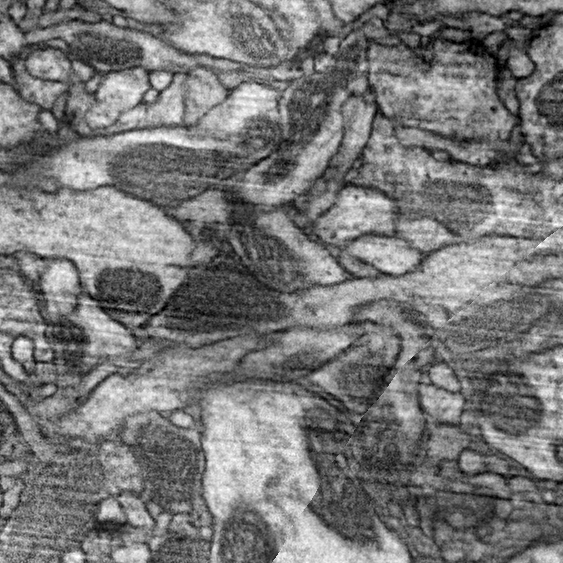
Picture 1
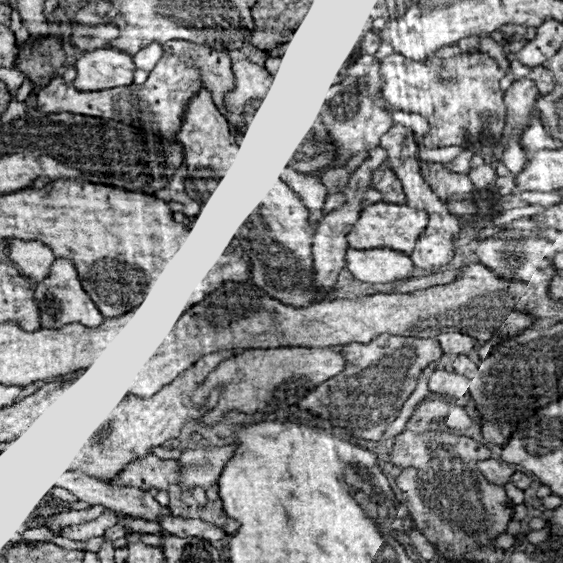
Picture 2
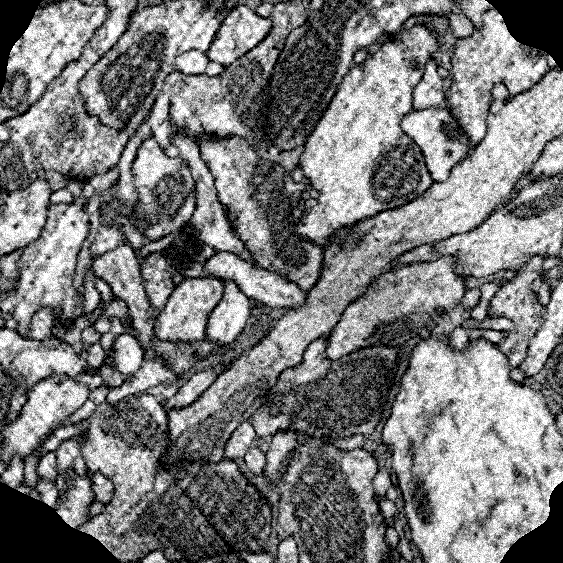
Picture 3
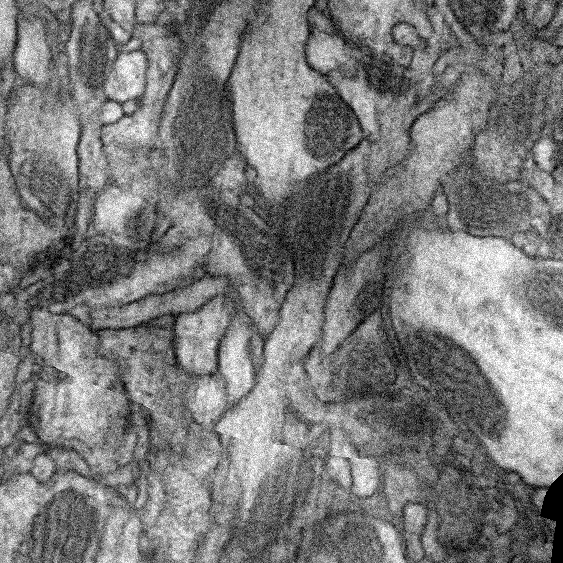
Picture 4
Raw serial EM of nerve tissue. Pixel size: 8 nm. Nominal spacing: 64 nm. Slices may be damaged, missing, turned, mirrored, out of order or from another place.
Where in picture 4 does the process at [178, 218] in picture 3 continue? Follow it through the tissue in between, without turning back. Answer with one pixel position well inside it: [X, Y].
[129, 214]

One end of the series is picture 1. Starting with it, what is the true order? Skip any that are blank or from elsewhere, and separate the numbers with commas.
1, 4, 2, 3

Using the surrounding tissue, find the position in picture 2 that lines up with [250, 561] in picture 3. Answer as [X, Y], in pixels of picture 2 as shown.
[525, 446]

